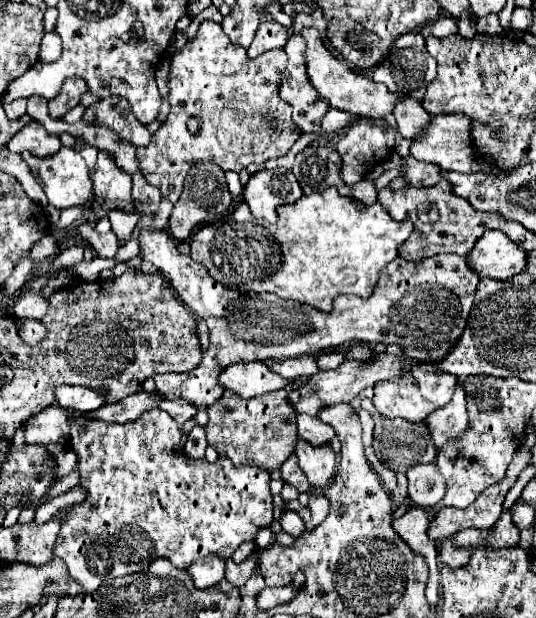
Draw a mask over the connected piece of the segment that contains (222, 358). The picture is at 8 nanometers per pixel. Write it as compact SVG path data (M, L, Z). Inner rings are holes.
M31 97L29 99L29 111L27 111L33 119L37 119L39 123L43 123L47 127L49 133L71 133L75 139L81 139L85 145L91 145L95 149L105 149L109 151L117 166L120 166L123 171L129 173L132 178L132 197L137 199L137 205L141 209L141 219L139 219L139 227L141 227L141 257L151 261L157 271L169 279L173 291L179 295L179 299L201 319L207 321L209 327L209 347L203 353L203 363L199 363L199 367L195 367L195 371L189 373L189 379L181 385L181 393L183 399L191 401L197 409L207 409L211 403L215 403L221 393L223 387L219 387L219 373L223 371L223 367L231 365L231 363L251 363L251 361L281 361L281 359L293 359L299 355L315 355L321 353L325 349L335 349L343 343L397 343L411 359L415 361L439 361L443 359L455 345L455 341L459 339L459 335L465 329L465 321L469 317L471 305L473 305L473 297L475 297L475 289L479 283L479 275L469 267L467 257L459 257L459 255L435 255L429 259L423 259L419 263L411 263L403 257L393 259L383 271L379 281L373 287L371 297L361 299L355 295L339 295L333 303L333 311L323 313L317 311L313 307L301 305L297 301L285 301L273 293L243 293L239 289L231 289L225 287L223 283L217 283L215 279L211 279L209 271L195 263L191 257L179 253L179 249L175 247L175 241L165 233L165 231L149 231L147 227L153 221L153 213L159 205L159 197L161 193L159 189L145 183L139 163L135 159L135 147L129 141L119 139L111 129L103 127L103 125L93 125L93 123L85 123L85 121L77 121L77 123L67 123L63 119L51 119L47 113L47 101L39 99L39 97Z

